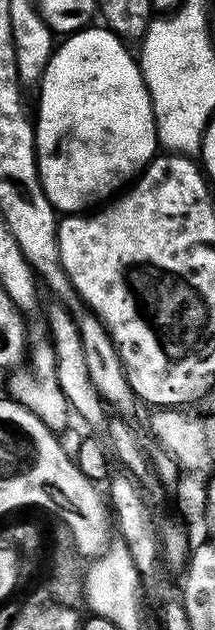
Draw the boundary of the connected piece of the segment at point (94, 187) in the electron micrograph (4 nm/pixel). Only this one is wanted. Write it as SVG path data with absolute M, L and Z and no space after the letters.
M91 25L75 31L53 48L53 55L36 91L38 119L36 115L34 148L38 151L38 176L55 212L82 213L109 200L115 193L121 192L135 176L145 171L147 163L159 150L150 91L142 78L141 66L135 56L133 59L126 52L126 48L127 44L122 39L102 25Z

